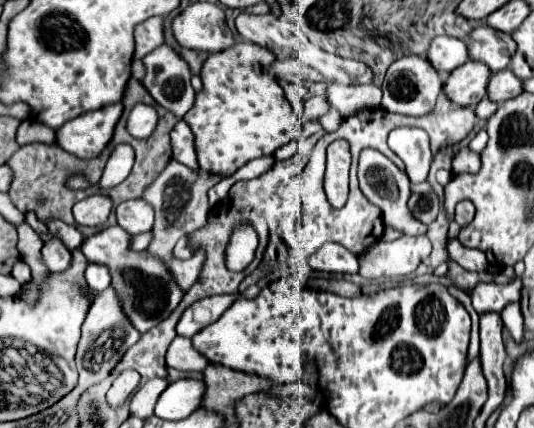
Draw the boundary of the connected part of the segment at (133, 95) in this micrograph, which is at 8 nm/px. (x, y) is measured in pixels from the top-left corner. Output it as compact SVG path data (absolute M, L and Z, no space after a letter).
M131 79L127 83L127 87L125 87L125 93L123 93L123 101L121 103L123 103L125 111L131 111L131 107L135 103L139 103L139 101L153 101L153 97L147 91L143 91L143 85L139 81Z

